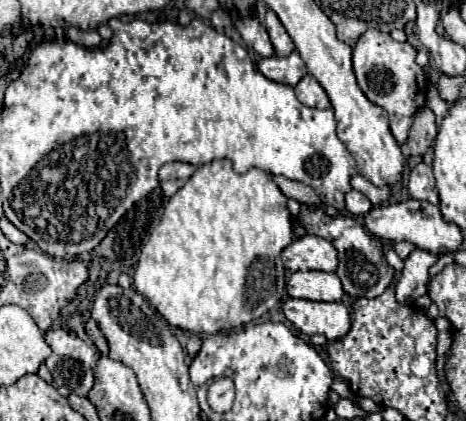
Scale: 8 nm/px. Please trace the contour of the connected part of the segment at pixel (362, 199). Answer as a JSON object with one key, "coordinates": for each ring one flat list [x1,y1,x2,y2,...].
{"coordinates":[[355,189,345,195,345,203,347,203,347,211,353,213,353,215,365,215,373,207,371,201,363,193,359,193]]}

